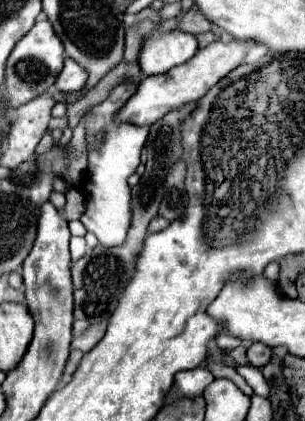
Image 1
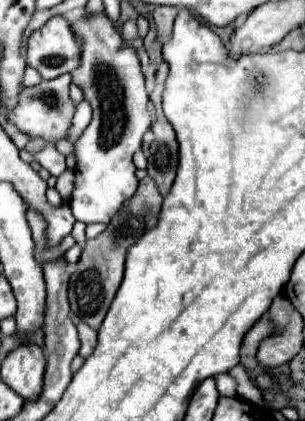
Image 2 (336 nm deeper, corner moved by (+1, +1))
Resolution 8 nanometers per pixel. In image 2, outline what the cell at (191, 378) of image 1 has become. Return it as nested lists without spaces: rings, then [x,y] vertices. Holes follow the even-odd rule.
[[[220,373],[214,379],[216,379],[220,395],[224,395],[224,397],[234,397],[236,395],[236,381],[228,373]]]

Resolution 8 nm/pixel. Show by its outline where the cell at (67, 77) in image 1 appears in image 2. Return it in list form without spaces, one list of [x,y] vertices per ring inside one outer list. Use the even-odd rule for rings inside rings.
[[[60,75],[52,81],[40,81],[34,87],[24,87],[20,93],[20,101],[16,103],[14,109],[6,109],[6,117],[10,123],[14,123],[22,133],[30,135],[30,137],[40,137],[46,141],[46,147],[42,151],[38,151],[34,155],[34,159],[50,171],[50,175],[60,177],[66,171],[66,157],[62,153],[58,153],[56,149],[56,141],[66,139],[72,127],[72,117],[76,111],[74,101],[70,99],[68,93],[70,87],[70,75]]]

